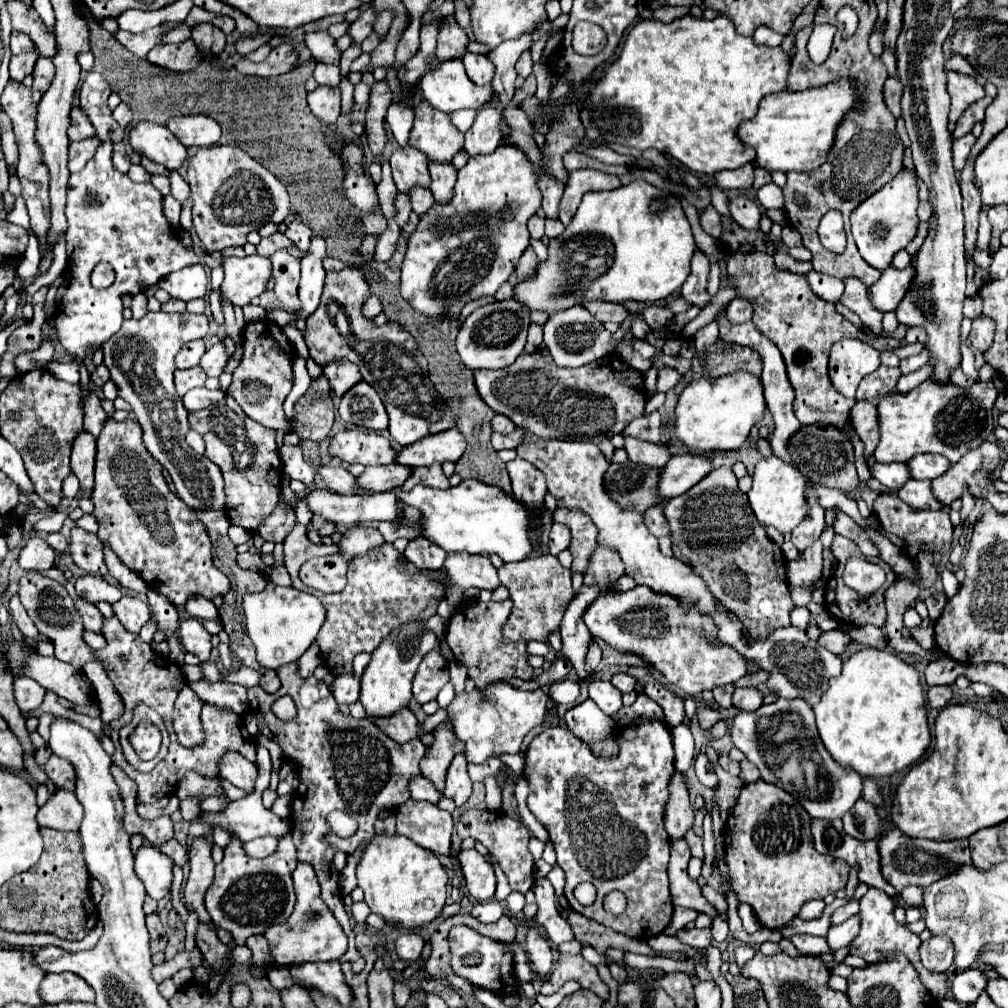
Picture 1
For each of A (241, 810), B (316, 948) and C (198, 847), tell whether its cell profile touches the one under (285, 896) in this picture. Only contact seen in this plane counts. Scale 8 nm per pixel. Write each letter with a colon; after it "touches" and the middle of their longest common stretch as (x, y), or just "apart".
A: touches (237, 837)
B: touches (294, 903)
C: touches (205, 894)

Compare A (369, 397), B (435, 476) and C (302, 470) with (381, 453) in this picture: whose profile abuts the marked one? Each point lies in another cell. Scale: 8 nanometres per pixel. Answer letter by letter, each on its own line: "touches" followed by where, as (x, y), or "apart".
A: touches (367, 430)
B: apart
C: apart

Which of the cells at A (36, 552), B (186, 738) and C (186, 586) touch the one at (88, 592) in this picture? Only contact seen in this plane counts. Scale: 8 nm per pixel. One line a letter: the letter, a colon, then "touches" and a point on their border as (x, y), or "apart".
A: apart
B: apart
C: apart

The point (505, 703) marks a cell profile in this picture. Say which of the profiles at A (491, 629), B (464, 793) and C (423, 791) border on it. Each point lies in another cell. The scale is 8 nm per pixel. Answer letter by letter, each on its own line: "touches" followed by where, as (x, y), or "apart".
A: touches (492, 682)
B: touches (466, 757)
C: apart

